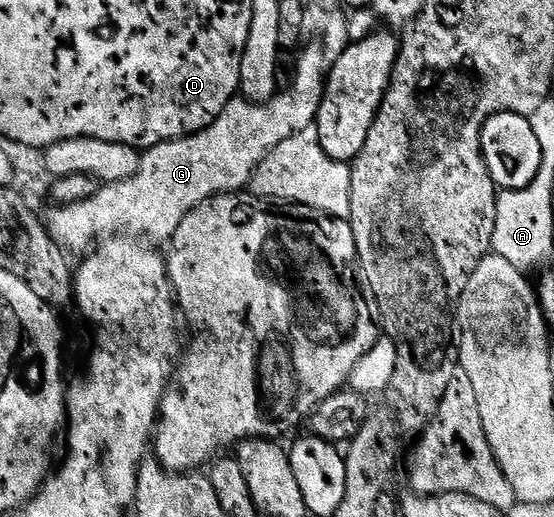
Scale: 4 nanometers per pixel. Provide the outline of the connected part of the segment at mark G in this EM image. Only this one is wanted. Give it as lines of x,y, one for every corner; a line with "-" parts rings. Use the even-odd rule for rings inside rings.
321,46
318,47
310,47
306,52
299,54
299,67
292,75
294,84
287,91
286,88
279,90
278,94
266,103
251,103
245,97
235,97
223,109
220,117
216,117
212,126
194,135
149,148
142,156
140,169
132,177
119,183
99,186
98,192
88,201
55,206
55,211
50,216
47,214
44,219
50,236
70,253
89,252
101,240
118,237
123,233
138,233
134,231
143,231
154,239
173,240
180,221
184,221
188,212
216,195
241,192
245,188
242,186
245,183
247,186
253,180
258,166
269,157
270,152
277,149
280,141
288,141
288,137
315,126
328,78
328,55

